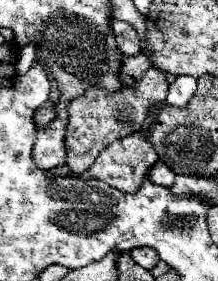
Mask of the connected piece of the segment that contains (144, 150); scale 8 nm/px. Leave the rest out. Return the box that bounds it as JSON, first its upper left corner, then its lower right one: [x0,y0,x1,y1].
[79,133,158,193]

